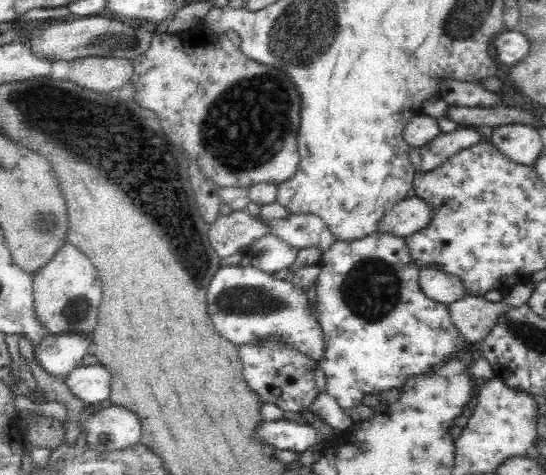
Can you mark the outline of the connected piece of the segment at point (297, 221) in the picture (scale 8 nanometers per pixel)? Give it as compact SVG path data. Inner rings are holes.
M289 214L264 223L268 225L268 233L298 250L314 247L325 255L338 241L328 225L315 214Z

